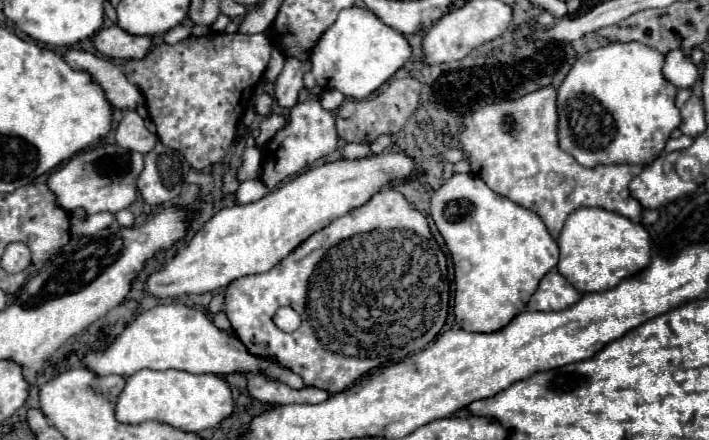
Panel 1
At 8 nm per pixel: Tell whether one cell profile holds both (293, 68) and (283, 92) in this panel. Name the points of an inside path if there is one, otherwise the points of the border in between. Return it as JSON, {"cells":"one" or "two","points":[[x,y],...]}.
{"cells":"one","points":[[285,80]]}

